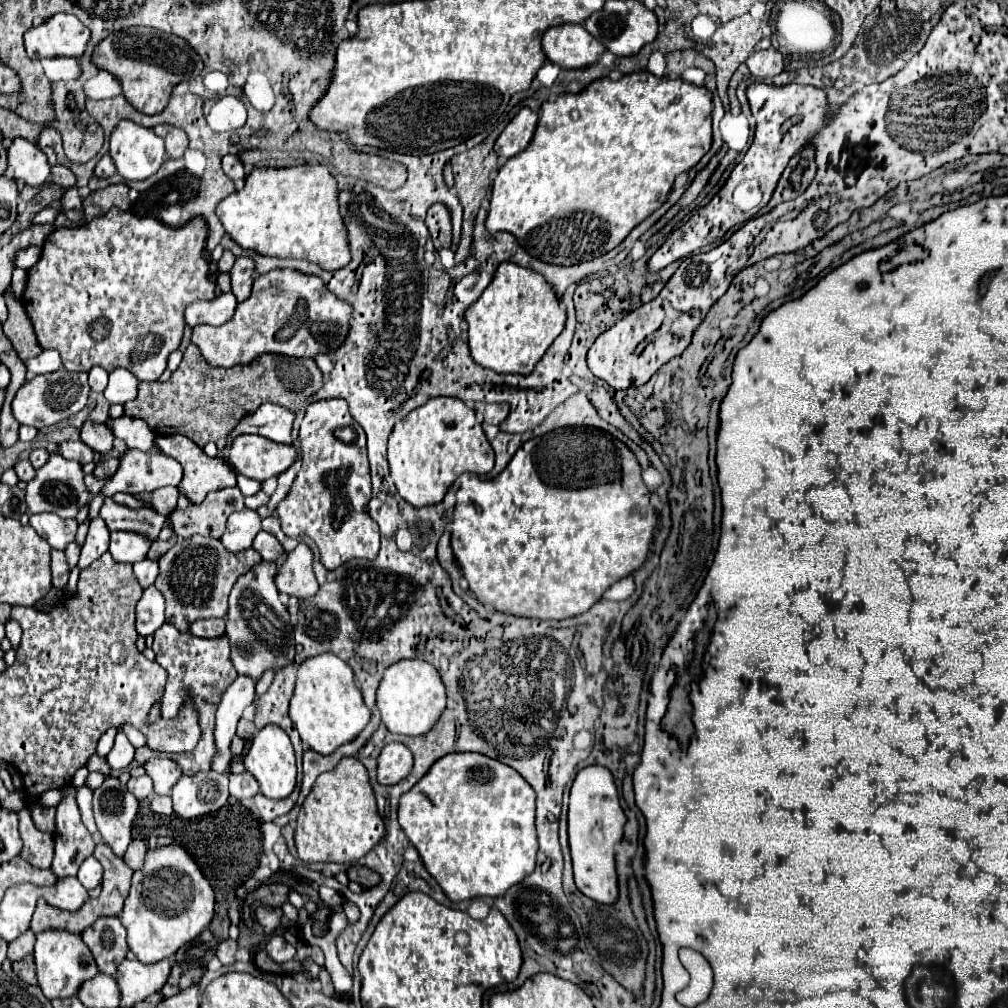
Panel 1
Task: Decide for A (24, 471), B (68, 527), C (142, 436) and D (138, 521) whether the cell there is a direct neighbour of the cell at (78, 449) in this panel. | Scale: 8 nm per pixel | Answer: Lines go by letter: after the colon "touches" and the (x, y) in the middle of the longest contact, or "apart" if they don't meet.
A: apart
B: apart
C: apart
D: apart

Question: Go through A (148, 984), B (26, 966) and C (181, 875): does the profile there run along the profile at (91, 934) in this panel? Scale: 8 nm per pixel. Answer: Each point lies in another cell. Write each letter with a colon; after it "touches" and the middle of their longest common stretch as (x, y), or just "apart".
A: touches (118, 965)
B: apart
C: touches (125, 930)

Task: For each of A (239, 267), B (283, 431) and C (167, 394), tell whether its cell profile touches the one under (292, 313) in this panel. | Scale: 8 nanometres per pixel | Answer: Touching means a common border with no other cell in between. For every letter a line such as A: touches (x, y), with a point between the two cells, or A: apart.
A: touches (250, 292)
B: apart
C: touches (250, 362)

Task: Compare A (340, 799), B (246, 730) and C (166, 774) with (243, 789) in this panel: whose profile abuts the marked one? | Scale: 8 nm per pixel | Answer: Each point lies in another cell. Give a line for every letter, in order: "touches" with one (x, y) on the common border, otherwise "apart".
A: apart
B: apart
C: apart

